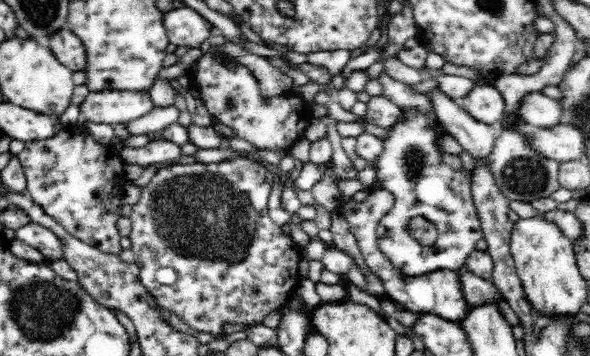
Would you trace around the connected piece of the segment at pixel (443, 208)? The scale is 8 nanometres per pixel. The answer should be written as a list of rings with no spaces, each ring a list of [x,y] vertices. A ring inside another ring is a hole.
[[[404,110],[403,112],[407,119],[403,119],[395,128],[388,130],[391,137],[384,141],[383,154],[377,162],[373,163],[377,168],[377,181],[381,181],[384,184],[383,187],[389,189],[396,198],[396,207],[378,223],[376,234],[379,248],[402,273],[411,277],[439,269],[459,271],[464,269],[467,257],[475,251],[477,242],[484,238],[481,220],[479,220],[470,188],[470,175],[453,169],[451,165],[441,160],[443,151],[434,145],[437,133],[429,128],[429,124],[435,120],[428,119],[420,113]],[[415,218],[423,218],[436,225],[438,237],[433,247],[425,247],[411,236],[409,225]]]

